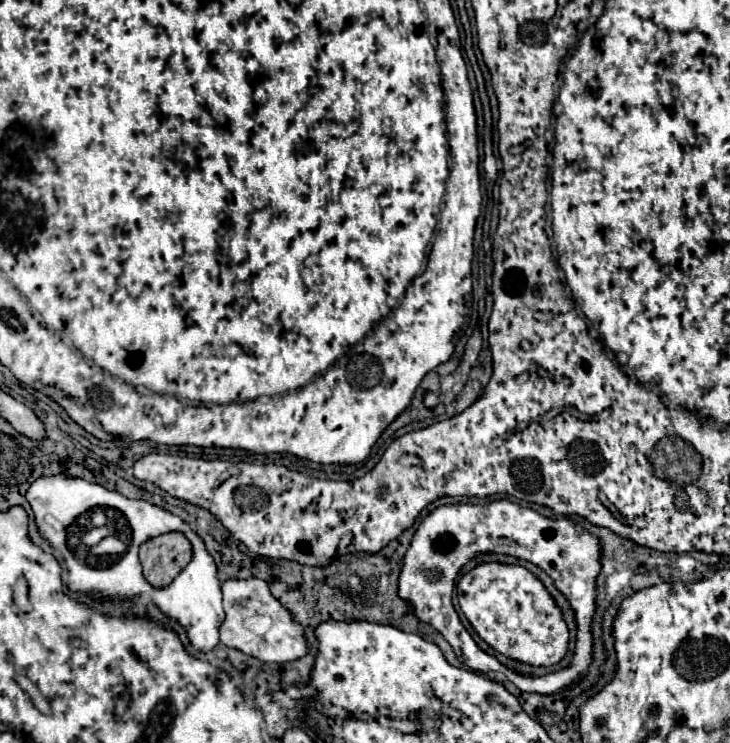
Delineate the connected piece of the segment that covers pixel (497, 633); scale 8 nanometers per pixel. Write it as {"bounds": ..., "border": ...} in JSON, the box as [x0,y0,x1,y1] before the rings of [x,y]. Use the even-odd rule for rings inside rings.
{"bounds":[457,562,569,666],"border":[[[495,562],[481,564],[459,580],[457,594],[463,614],[493,650],[533,666],[551,666],[565,656],[569,642],[567,624],[545,586],[529,570]]]}

